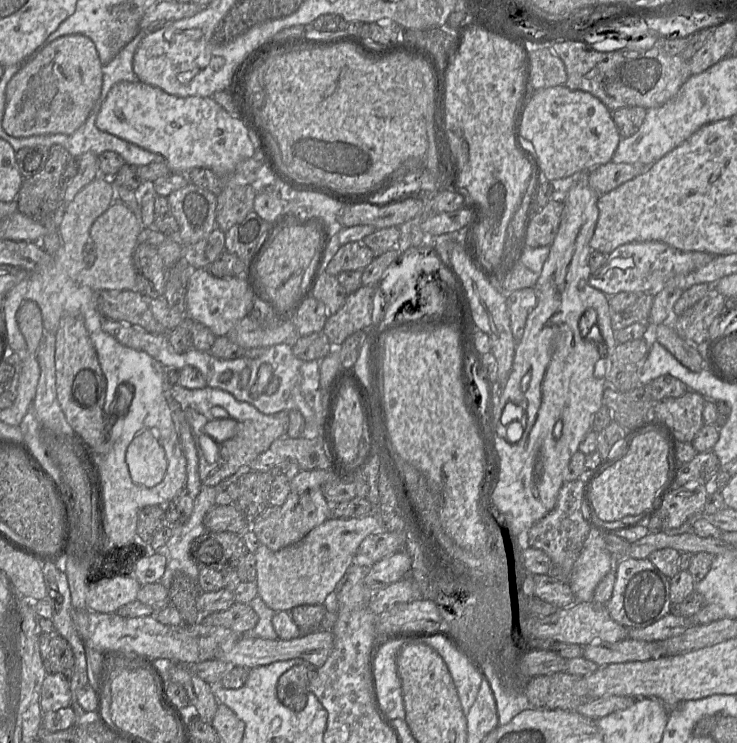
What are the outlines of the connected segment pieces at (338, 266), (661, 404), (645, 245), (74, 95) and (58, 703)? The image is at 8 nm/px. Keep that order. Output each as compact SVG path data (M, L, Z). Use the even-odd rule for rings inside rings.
M349 242L339 248L324 272L337 276L344 271L364 270L373 259L373 252L363 242Z
M688 390L681 397L666 398L654 403L652 417L663 420L679 442L691 443L705 425L703 408L706 399L699 393Z
M658 241L627 243L606 255L605 264L591 273L588 283L608 297L619 292L654 295L665 287L665 282L670 278L697 270L714 257L706 252L678 250Z
M71 34L55 39L8 82L3 130L15 138L72 134L84 124L100 97L102 67L96 46L89 37Z
M47 673L40 694L40 707L43 712L56 711L71 706L73 693L69 681L61 674Z

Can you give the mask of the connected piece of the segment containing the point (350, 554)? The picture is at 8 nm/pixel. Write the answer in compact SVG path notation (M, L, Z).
M378 514L376 515L368 515L360 518L350 518L350 519L342 519L339 517L330 517L326 521L324 521L322 524L316 526L313 528L303 539L301 539L299 542L292 544L290 546L287 546L281 550L278 551L272 551L269 548L267 548L265 545L260 545L257 550L254 553L255 560L256 560L256 586L258 589L258 596L261 597L261 599L264 601L264 603L274 610L275 612L278 611L288 611L290 612L291 609L294 607L300 606L300 605L316 605L316 604L322 604L322 603L328 603L331 601L331 598L333 597L333 591L336 588L336 585L338 582L342 579L342 577L345 575L349 567L354 562L354 558L356 556L357 550L361 542L369 535L374 533L381 533L381 532L391 532L386 531L383 526L383 521L379 517Z

